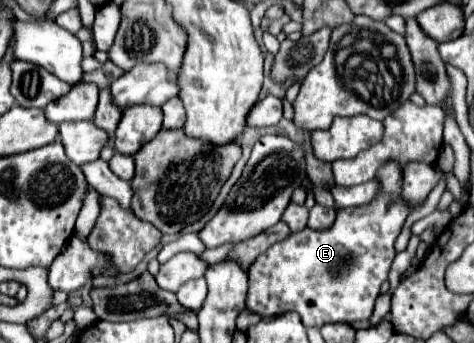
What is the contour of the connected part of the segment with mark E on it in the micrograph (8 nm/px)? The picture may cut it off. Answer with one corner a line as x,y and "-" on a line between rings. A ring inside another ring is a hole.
391,162
379,168
377,178
381,180
383,190
371,204
339,210
333,226
327,230
305,228
301,232
293,232
287,240
273,244
251,264
247,310
257,312
261,318
279,316
291,310
301,316
305,326
323,326
327,322
357,322
367,320
373,314
375,298
381,292
381,284
387,280
389,266
395,258
393,242
399,236
405,218
409,216
409,208
399,196
403,176
397,164

